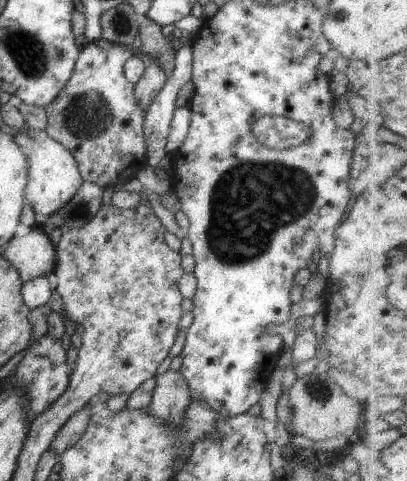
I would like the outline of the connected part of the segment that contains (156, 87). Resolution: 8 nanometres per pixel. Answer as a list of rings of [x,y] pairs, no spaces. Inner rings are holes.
[[[142,53],[140,56],[145,62],[145,71],[135,84],[135,99],[138,106],[147,111],[149,104],[156,98],[168,76],[154,57]]]

